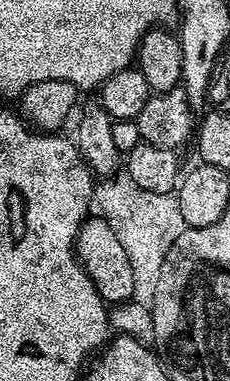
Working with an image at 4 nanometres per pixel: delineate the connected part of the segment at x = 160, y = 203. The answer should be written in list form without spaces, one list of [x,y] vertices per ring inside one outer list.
[[[125,172],[103,184],[103,188],[102,185],[100,188],[100,217],[108,224],[108,228],[112,228],[112,232],[116,232],[116,240],[120,240],[132,264],[133,301],[150,307],[156,296],[156,283],[160,281],[160,268],[164,268],[164,256],[168,256],[168,248],[172,248],[176,236],[188,229],[180,212],[180,204],[173,193],[148,192]]]

